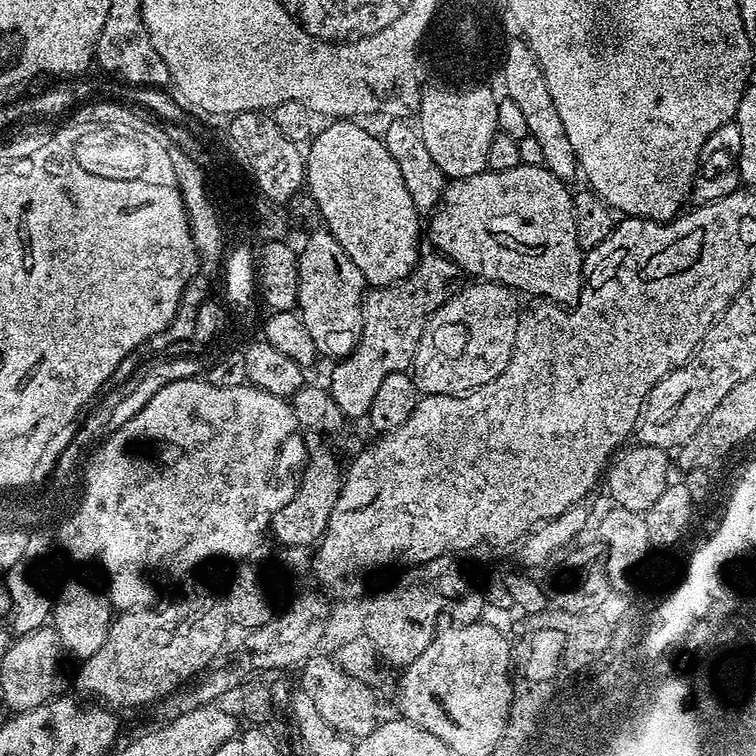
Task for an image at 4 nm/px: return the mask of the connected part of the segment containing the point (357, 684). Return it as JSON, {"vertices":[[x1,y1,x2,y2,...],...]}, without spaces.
{"vertices":[[315,654,305,661,299,669,299,687,314,702,314,710,322,714,323,721,334,730,343,732,349,738,369,736,378,723,376,717,376,696,372,693,372,684,346,674,329,655]]}

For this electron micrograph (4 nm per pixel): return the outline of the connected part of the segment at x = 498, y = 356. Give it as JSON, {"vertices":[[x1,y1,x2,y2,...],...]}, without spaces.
{"vertices":[[472,282,441,306,424,325,410,375,417,393,425,396,462,396,494,382,514,354,514,338,522,311,517,293,505,284]]}

